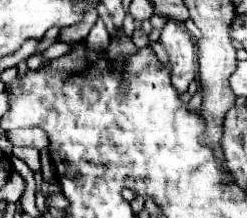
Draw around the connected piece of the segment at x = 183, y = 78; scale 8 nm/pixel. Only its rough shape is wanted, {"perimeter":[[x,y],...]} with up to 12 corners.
{"perimeter":[[169,20],[159,44],[179,94],[195,78],[197,48],[183,24]]}

